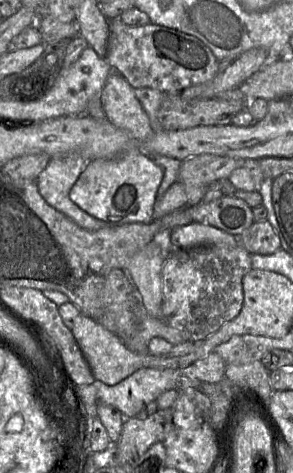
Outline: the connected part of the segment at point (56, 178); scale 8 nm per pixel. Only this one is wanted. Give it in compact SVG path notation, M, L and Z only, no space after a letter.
M78 153L49 158L46 167L35 181L39 193L49 205L86 230L95 231L110 225L118 225L94 218L70 199L70 190L83 172L86 163Z

